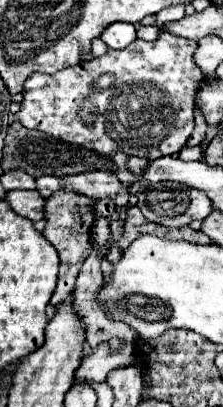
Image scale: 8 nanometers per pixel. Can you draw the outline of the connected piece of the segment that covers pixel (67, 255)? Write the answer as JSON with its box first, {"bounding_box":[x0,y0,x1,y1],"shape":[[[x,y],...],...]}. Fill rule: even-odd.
{"bounding_box":[43,190,97,306],"shape":[[[61,190],[51,194],[49,198],[45,198],[47,226],[43,230],[43,236],[55,246],[55,250],[59,252],[59,258],[61,258],[57,288],[51,296],[53,306],[63,302],[71,294],[71,290],[75,286],[75,278],[79,274],[79,268],[91,250],[91,226],[93,226],[93,218],[97,218],[93,212],[95,202],[97,202],[95,198],[89,198],[83,194],[73,194],[73,192],[61,192]]]}

